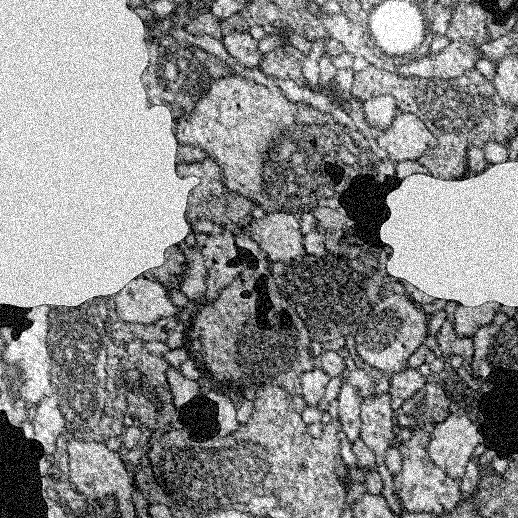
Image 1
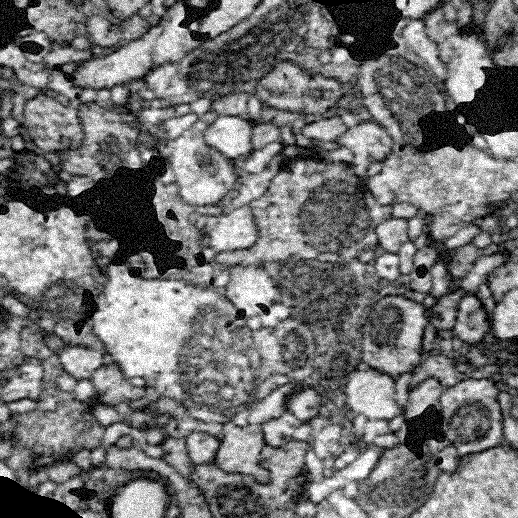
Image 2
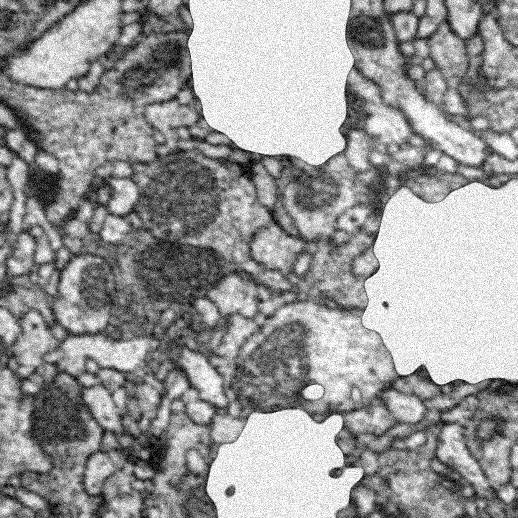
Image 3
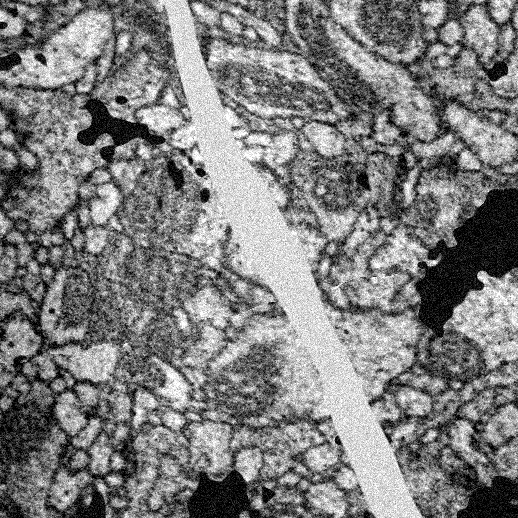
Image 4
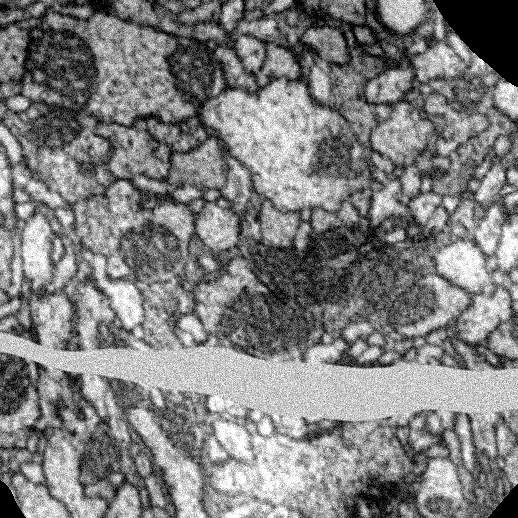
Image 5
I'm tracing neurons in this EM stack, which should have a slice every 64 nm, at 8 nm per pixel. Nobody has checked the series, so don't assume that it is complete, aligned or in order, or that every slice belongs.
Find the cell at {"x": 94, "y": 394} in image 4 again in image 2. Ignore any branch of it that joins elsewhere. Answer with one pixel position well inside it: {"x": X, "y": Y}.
{"x": 374, "y": 428}

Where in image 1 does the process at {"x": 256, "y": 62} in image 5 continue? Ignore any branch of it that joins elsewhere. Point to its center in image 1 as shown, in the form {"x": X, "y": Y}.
{"x": 243, "y": 47}

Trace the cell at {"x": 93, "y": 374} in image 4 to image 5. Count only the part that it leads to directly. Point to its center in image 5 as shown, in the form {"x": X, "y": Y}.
{"x": 461, "y": 263}

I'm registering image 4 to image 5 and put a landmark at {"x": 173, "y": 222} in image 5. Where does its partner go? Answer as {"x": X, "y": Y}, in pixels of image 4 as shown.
{"x": 335, "y": 227}

